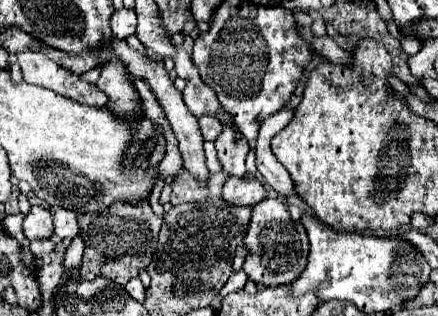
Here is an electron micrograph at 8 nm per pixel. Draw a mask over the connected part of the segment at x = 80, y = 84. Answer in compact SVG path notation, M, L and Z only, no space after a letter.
M25 50L23 54L17 54L17 62L23 70L23 80L27 84L39 84L53 90L55 94L67 96L87 106L103 106L107 102L107 96L99 92L95 84L83 82L81 76L71 74L69 70L51 62L45 54Z

